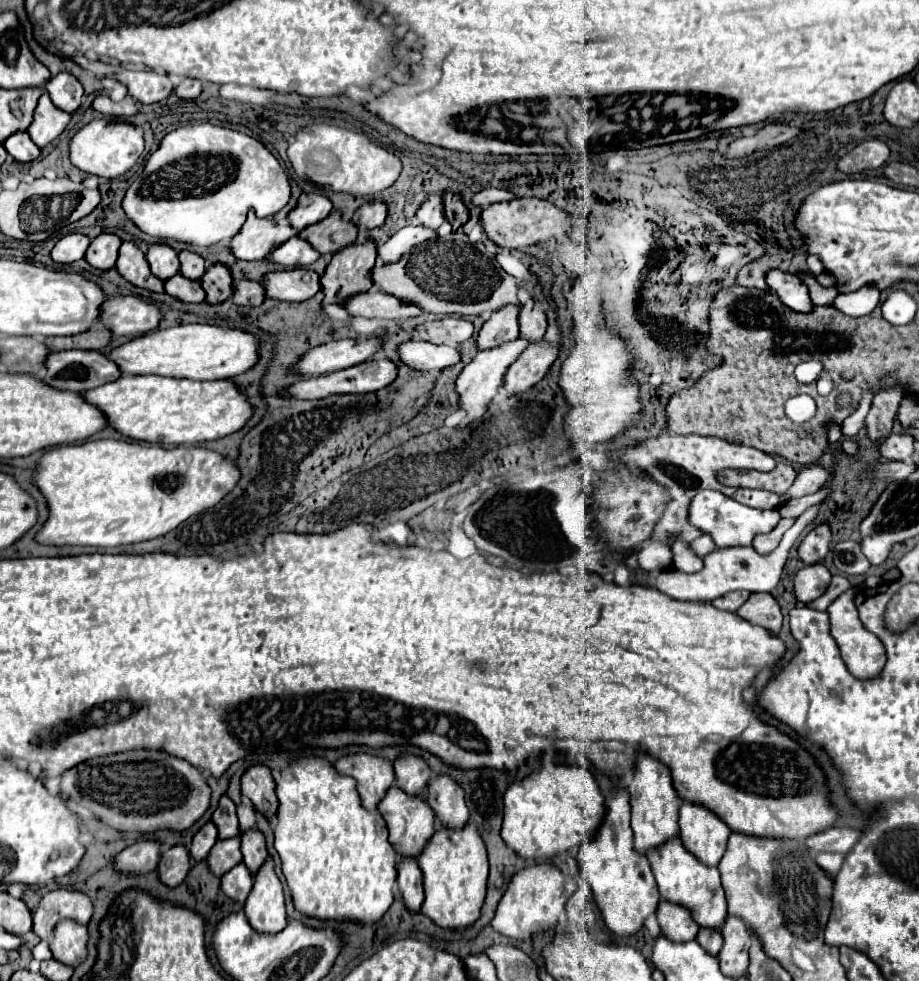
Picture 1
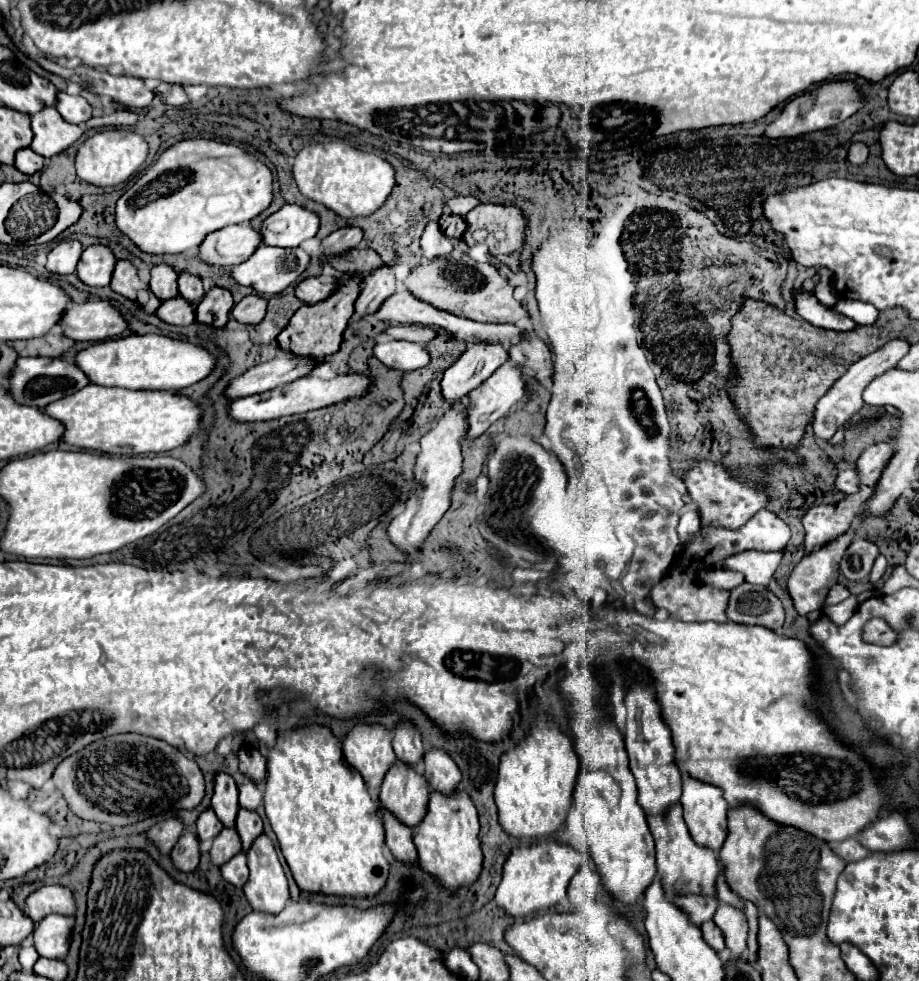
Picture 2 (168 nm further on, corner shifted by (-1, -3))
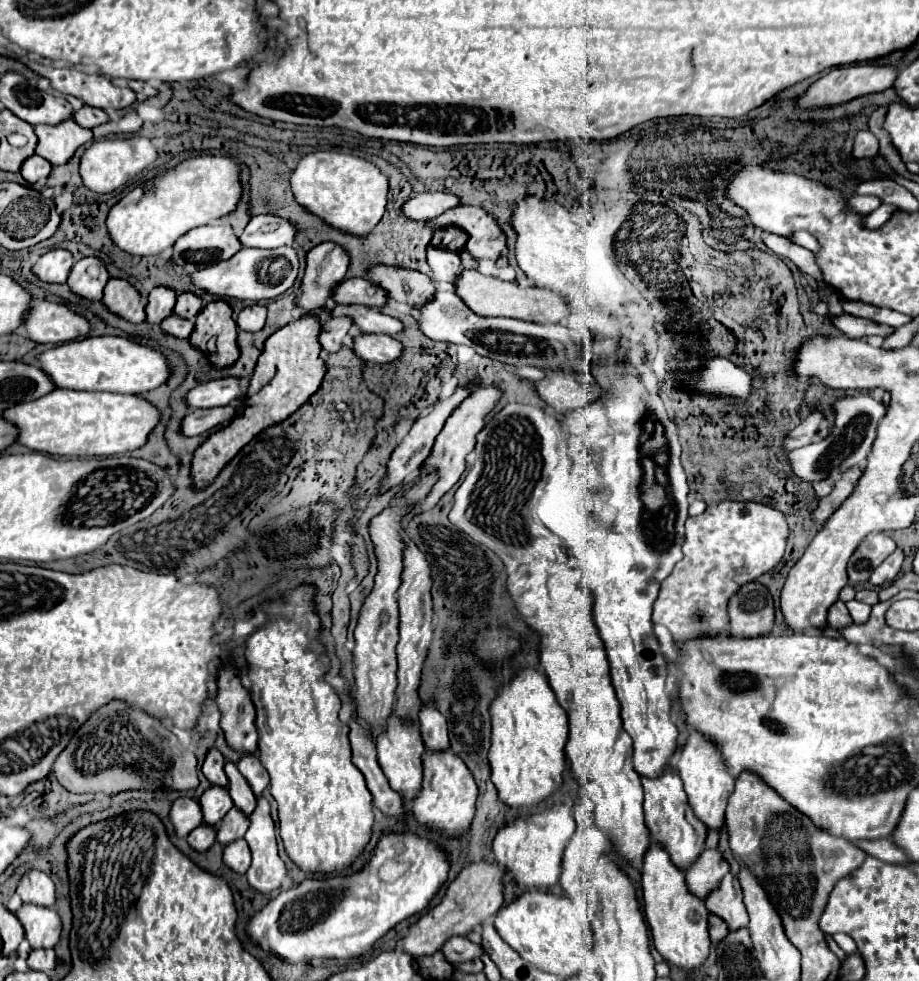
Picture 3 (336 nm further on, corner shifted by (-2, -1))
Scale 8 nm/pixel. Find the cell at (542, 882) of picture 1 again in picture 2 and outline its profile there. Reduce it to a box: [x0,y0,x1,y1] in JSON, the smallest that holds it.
[494,840,582,916]

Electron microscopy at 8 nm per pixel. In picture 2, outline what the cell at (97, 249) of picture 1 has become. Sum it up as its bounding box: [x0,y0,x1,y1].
[76,244,116,288]

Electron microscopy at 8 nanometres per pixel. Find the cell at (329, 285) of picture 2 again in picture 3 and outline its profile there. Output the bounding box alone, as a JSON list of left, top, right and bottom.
[333,278,385,306]

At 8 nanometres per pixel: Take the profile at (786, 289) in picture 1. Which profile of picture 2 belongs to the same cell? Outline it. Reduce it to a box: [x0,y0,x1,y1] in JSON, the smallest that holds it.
[796,290,858,332]

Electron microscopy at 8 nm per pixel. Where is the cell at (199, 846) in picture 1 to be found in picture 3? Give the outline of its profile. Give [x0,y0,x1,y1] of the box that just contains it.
[201,786,233,826]

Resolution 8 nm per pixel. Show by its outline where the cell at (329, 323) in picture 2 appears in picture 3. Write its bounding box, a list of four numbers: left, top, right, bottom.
[193,314,325,488]

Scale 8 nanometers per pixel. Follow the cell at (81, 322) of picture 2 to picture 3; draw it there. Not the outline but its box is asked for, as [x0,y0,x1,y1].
[25,302,91,344]

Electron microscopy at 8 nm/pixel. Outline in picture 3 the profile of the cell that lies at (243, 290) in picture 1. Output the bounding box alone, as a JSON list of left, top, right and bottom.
[237,304,267,332]

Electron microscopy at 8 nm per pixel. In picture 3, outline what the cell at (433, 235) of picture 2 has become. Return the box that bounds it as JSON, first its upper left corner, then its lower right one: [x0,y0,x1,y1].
[427,246,461,282]

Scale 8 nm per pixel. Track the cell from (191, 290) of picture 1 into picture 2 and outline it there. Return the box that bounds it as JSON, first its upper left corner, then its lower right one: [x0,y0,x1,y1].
[156,296,196,326]

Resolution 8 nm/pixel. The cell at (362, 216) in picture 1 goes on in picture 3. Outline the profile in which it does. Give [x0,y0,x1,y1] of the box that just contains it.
[297,242,349,314]

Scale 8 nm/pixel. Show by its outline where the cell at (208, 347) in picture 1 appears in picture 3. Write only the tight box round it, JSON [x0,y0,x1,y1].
[39,336,171,394]

